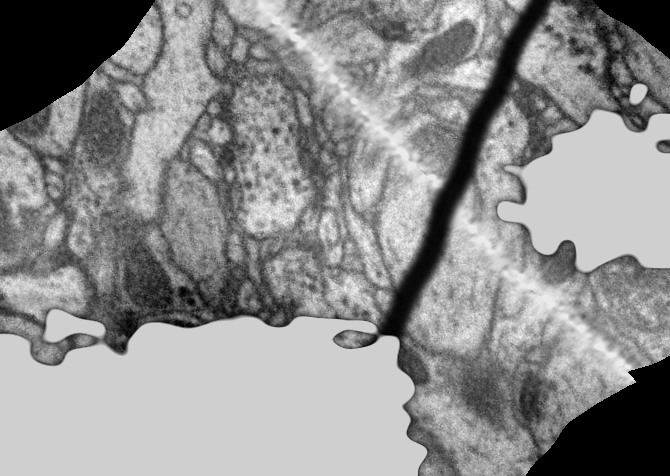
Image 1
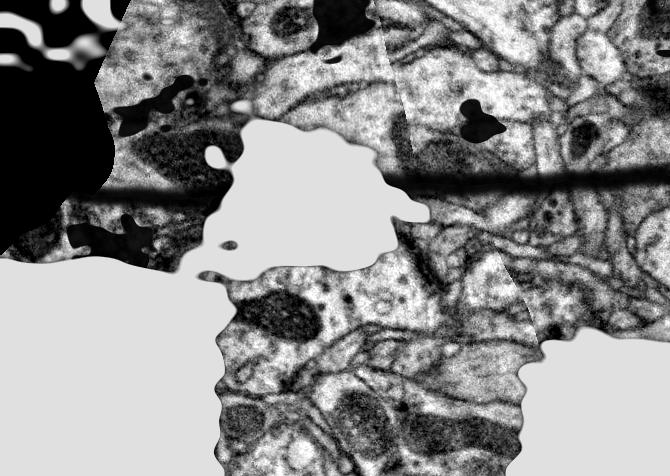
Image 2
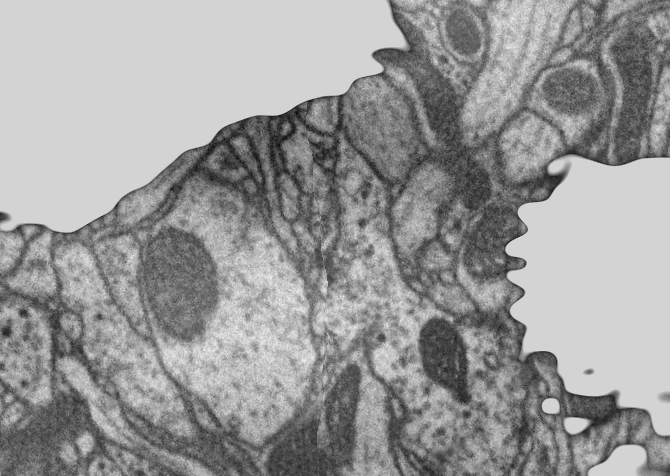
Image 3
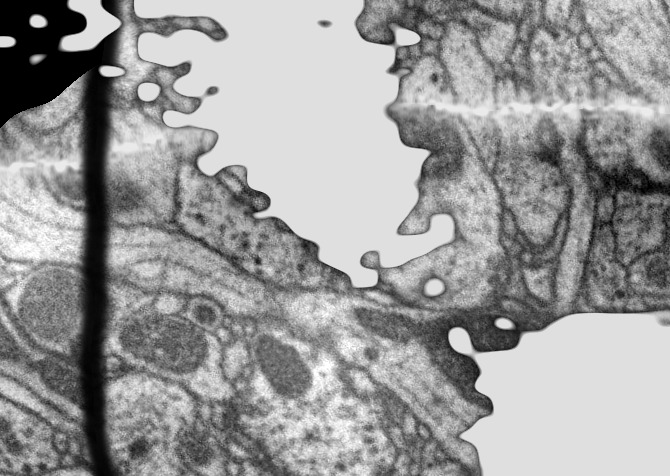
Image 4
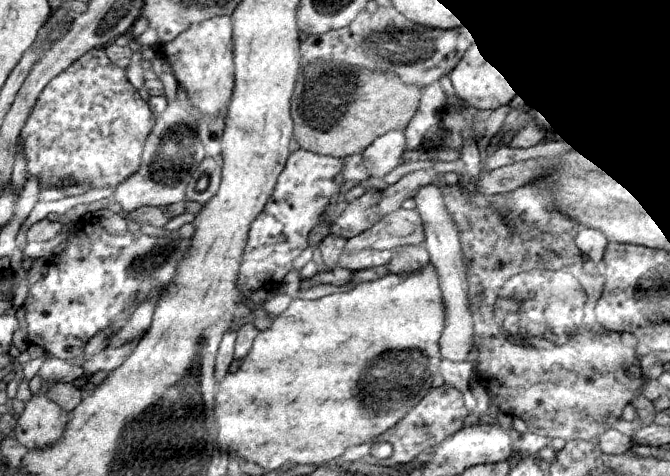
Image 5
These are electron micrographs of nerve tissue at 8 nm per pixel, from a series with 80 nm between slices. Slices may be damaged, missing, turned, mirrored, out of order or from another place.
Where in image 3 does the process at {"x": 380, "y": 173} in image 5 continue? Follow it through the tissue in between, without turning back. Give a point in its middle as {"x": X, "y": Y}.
{"x": 323, "y": 116}

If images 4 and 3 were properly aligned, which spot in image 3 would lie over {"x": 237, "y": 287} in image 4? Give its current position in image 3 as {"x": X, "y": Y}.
{"x": 407, "y": 266}

